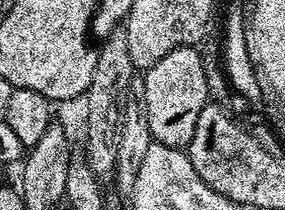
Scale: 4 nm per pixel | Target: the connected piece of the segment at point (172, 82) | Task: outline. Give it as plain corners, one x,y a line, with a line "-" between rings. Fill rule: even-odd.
194,46
174,48
174,52
166,52
158,64
143,71
144,80
144,106
146,116
149,117
150,132
153,142
161,142
163,146
169,146
175,150
184,150
194,140
194,127
198,124
198,115
202,108
208,105
208,89
206,88
206,72
202,69
202,56
199,49

